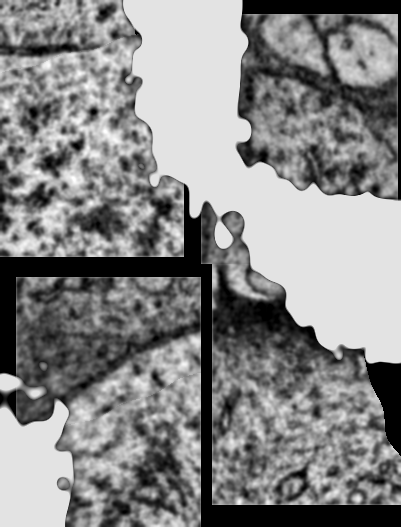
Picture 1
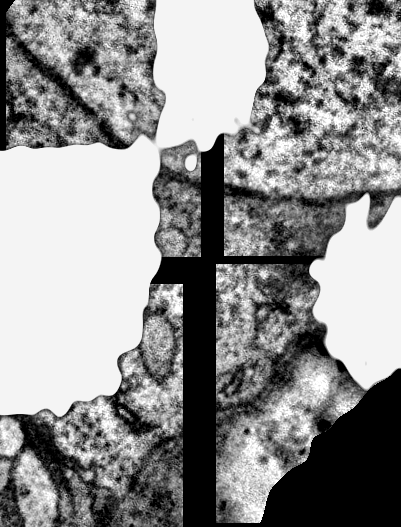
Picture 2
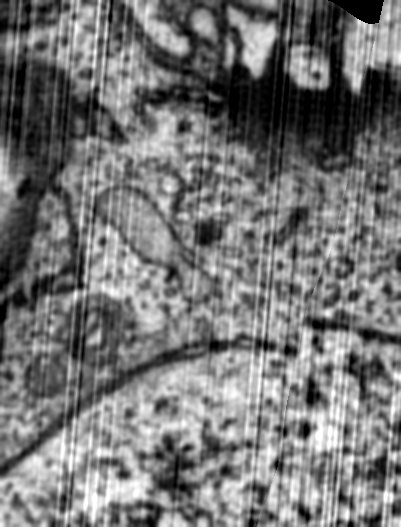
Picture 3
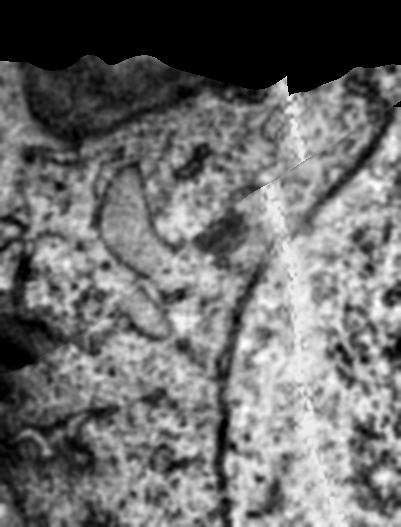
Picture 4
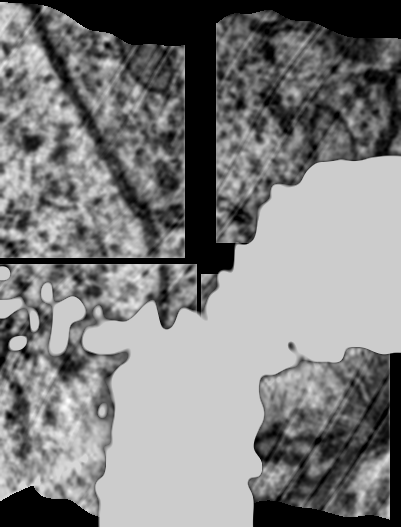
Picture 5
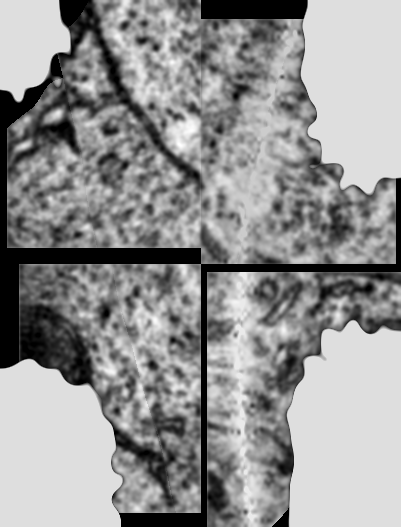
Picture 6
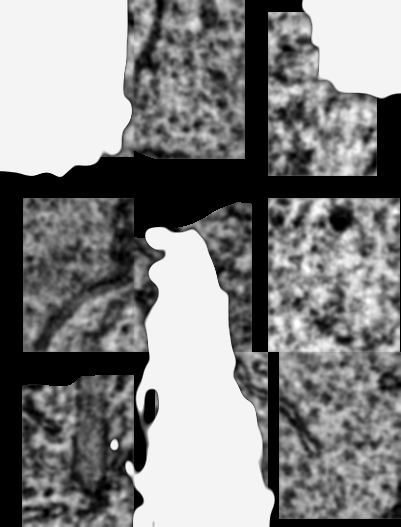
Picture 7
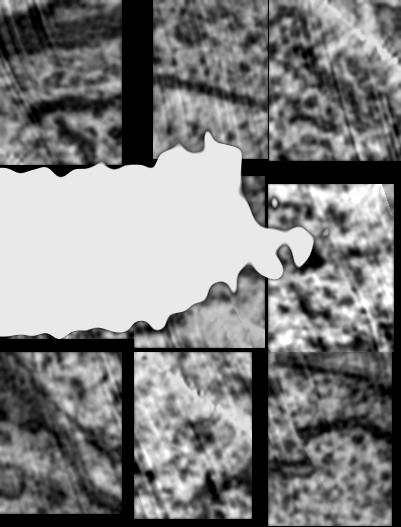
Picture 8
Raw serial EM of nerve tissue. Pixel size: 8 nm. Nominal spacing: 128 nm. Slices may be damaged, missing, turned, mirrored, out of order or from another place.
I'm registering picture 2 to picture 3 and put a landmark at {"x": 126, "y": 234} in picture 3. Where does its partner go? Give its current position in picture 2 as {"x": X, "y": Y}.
{"x": 173, "y": 360}

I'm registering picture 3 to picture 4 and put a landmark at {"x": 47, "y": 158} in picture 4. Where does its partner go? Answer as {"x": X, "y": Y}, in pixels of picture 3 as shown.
{"x": 46, "y": 126}

